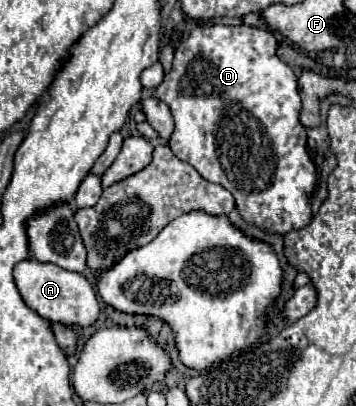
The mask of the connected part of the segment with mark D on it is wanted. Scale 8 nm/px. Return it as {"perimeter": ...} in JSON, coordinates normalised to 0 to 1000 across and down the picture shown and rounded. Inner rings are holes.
{"perimeter":[[[579,62],[579,67],[551,67],[539,71],[534,91],[522,101],[511,101],[494,126],[489,126],[489,150],[483,150],[483,175],[461,185],[461,200],[438,214],[438,239],[466,249],[483,268],[489,298],[494,298],[494,318],[472,347],[478,367],[489,372],[489,382],[522,401],[534,401],[573,441],[596,446],[596,451],[618,451],[624,461],[635,461],[657,490],[663,490],[663,510],[680,525],[680,534],[736,564],[753,564],[764,574],[787,574],[803,579],[820,564],[848,564],[871,549],[876,539],[876,515],[871,515],[871,485],[876,470],[888,461],[893,446],[893,421],[888,406],[876,397],[876,387],[865,382],[860,367],[860,313],[843,303],[843,234],[837,234],[837,190],[831,180],[798,155],[787,150],[787,140],[775,135],[781,121],[781,101],[775,91],[736,67],[697,67],[697,62]]]}

